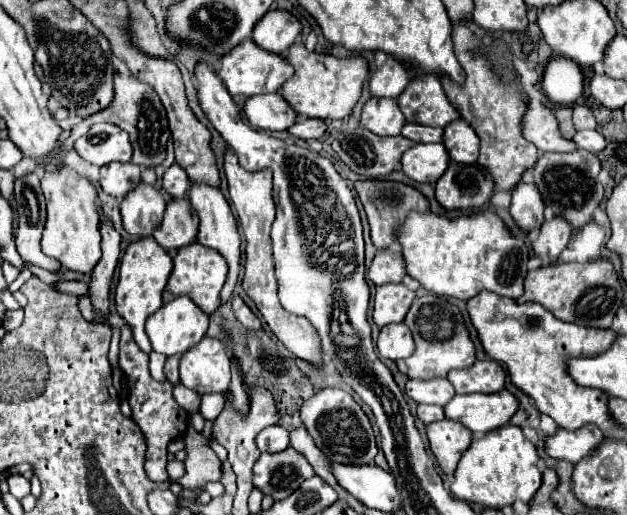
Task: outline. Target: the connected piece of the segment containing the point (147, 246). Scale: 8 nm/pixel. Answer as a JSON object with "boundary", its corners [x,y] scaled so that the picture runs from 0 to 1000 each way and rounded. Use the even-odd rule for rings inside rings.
{"boundary":[[[242,458],[223,462],[220,470],[211,470],[201,482],[198,501],[191,505],[191,540],[188,540],[188,551],[185,551],[185,563],[182,563],[185,606],[211,637],[217,668],[233,687],[242,683],[242,672],[239,672],[239,660],[230,645],[230,625],[233,625],[236,614],[242,614],[258,594],[258,563],[265,555],[271,528],[274,528],[274,501]]]}

